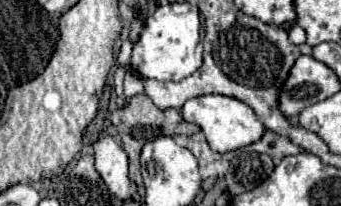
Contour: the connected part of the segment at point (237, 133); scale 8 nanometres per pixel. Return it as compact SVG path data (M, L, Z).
M204 95L204 97L196 97L196 99L186 101L184 109L182 109L182 117L188 123L200 125L210 149L216 153L228 153L228 151L252 145L266 131L264 125L258 121L254 111L246 103L232 99L232 97L224 97L224 95Z

